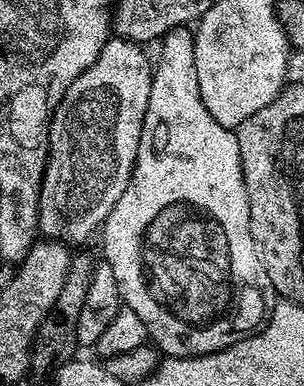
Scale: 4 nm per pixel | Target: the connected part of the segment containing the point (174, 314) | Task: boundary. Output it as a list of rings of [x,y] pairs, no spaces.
[[[185,26],[173,28],[159,41],[161,57],[158,60],[156,57],[155,60],[153,81],[151,82],[151,98],[147,98],[147,114],[143,118],[137,161],[133,167],[131,178],[127,182],[127,190],[123,190],[123,198],[119,198],[119,202],[115,202],[111,214],[105,219],[99,232],[101,244],[105,247],[104,263],[109,264],[111,270],[115,270],[115,282],[119,286],[119,294],[124,307],[135,310],[135,314],[139,314],[139,318],[143,321],[145,327],[146,337],[152,341],[158,353],[169,358],[206,356],[212,352],[229,348],[235,342],[256,333],[264,325],[275,303],[271,278],[267,278],[267,270],[263,270],[263,262],[259,258],[257,247],[251,238],[249,203],[243,182],[237,133],[232,128],[219,126],[219,122],[215,122],[215,118],[211,118],[211,110],[207,110],[207,106],[203,106],[203,98],[199,94],[199,78],[195,74],[194,33],[190,29],[188,32],[187,29],[188,27]]]

